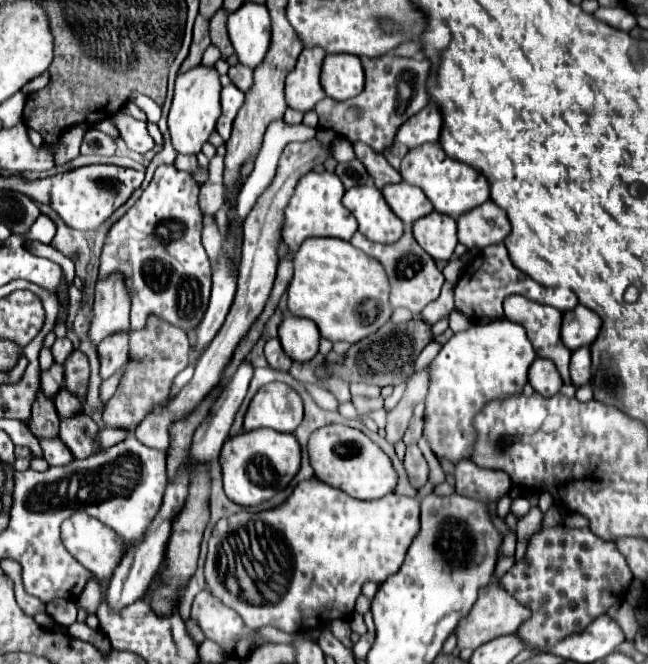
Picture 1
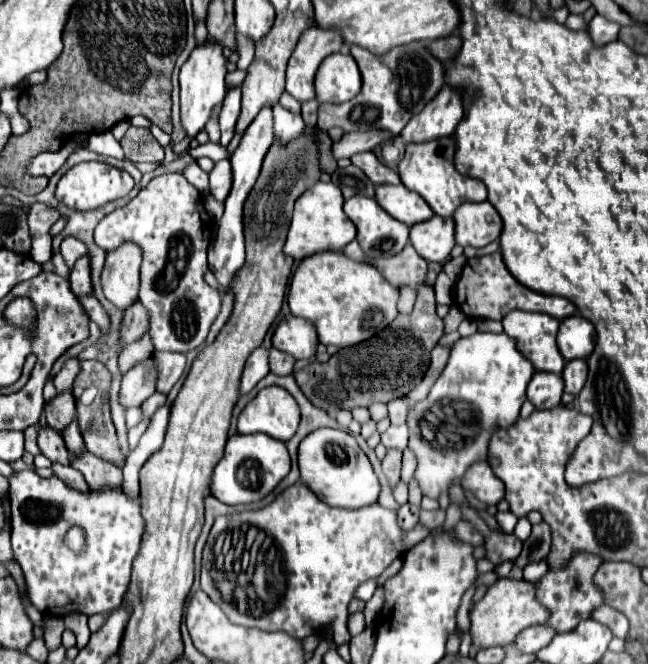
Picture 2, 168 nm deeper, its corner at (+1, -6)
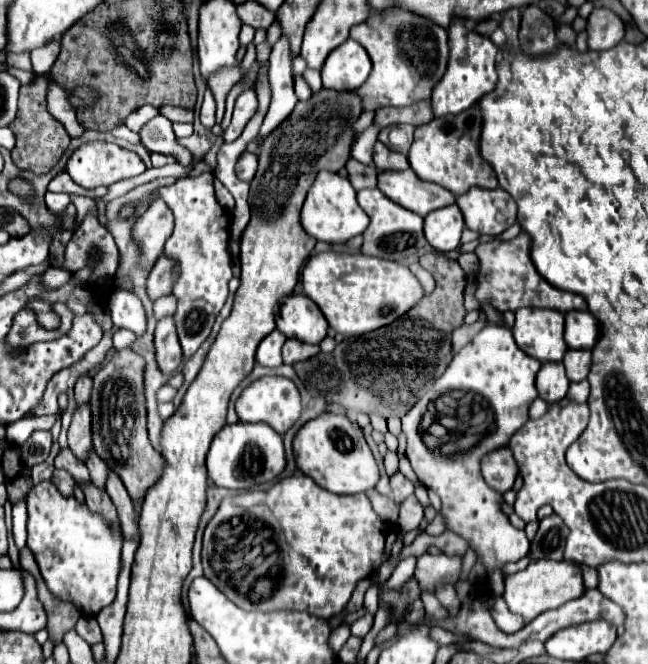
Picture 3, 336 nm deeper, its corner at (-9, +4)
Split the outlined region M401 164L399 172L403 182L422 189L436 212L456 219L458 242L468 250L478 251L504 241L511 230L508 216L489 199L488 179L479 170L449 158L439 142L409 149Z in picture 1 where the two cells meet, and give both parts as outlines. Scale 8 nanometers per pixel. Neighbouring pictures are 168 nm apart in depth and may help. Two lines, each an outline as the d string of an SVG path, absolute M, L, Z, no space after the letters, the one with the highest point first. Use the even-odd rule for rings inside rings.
M439 142L409 149L401 164L399 172L403 182L422 189L440 214L457 219L460 214L473 210L490 198L490 186L483 173L473 166L449 158Z
M486 200L456 219L458 242L475 251L504 241L511 230L508 216L493 200Z

